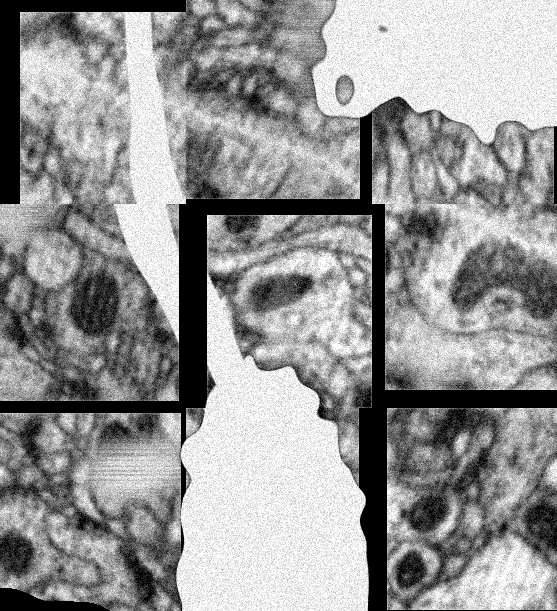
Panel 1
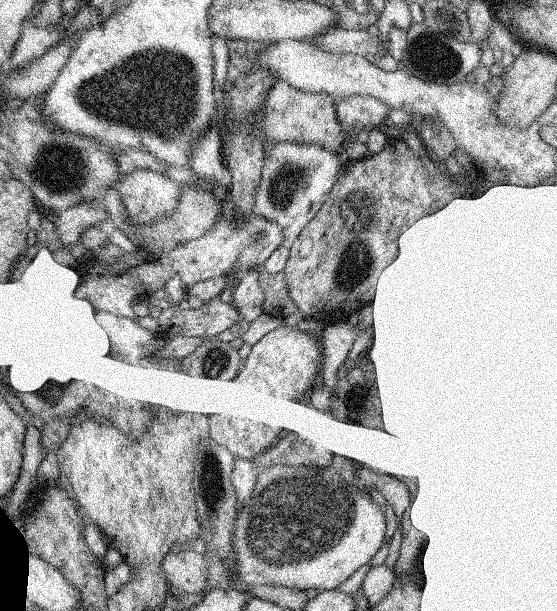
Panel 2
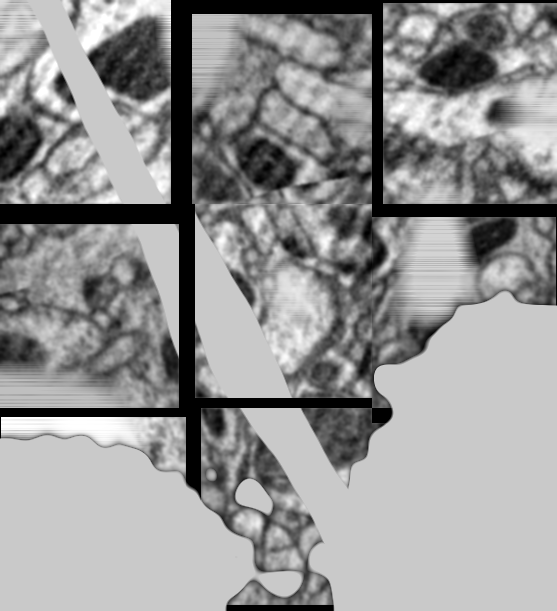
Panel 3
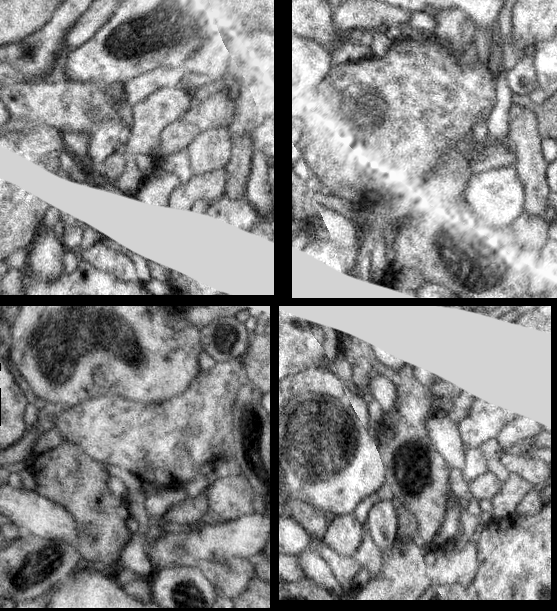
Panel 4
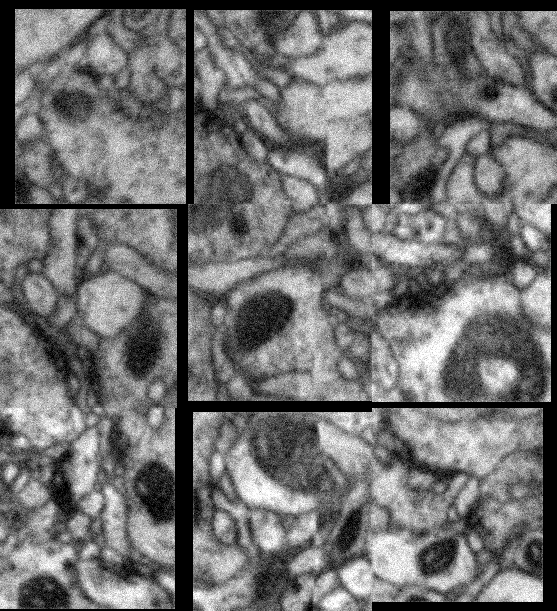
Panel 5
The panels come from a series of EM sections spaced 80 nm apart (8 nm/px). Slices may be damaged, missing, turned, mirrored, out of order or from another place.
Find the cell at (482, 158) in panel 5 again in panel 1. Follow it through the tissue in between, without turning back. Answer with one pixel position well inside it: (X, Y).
(505, 140)

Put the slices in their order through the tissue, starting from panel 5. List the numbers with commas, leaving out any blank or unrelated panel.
5, 1, 4, 2, 3

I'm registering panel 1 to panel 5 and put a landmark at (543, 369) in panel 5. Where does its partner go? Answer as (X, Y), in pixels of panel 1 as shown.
(547, 292)

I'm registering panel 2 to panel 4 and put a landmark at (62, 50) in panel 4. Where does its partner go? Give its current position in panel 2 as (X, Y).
(27, 99)

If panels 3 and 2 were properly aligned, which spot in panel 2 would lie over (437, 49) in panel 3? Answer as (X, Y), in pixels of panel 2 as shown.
(413, 32)

